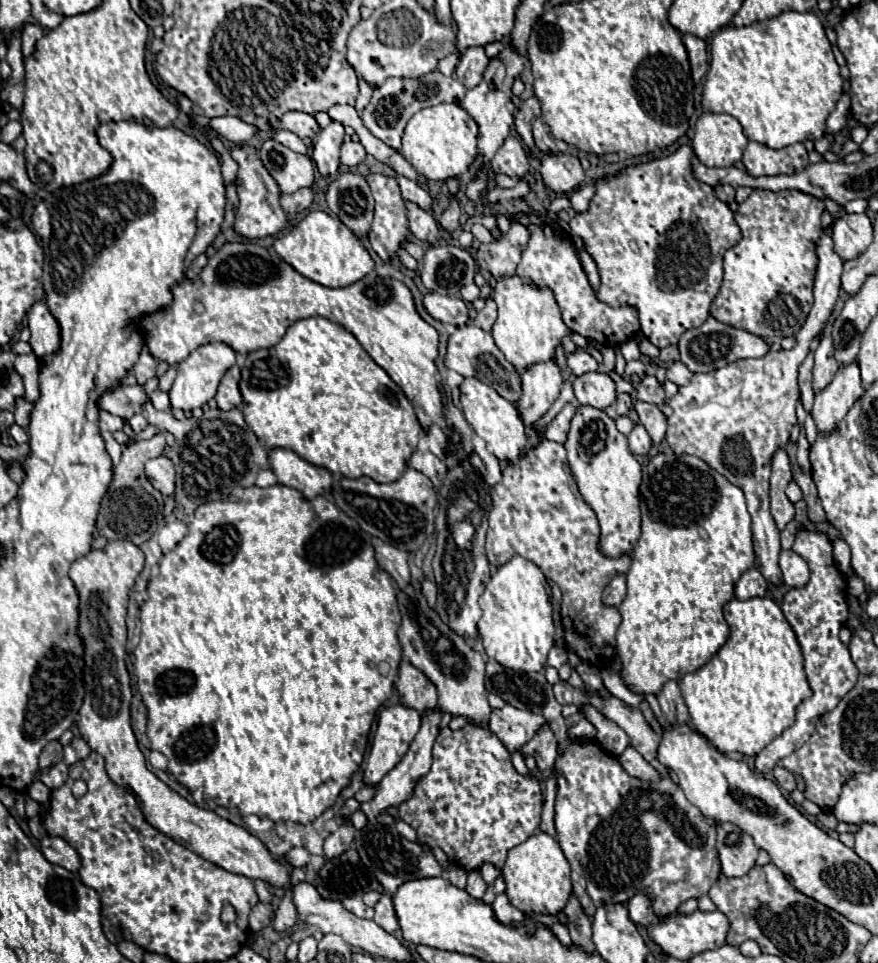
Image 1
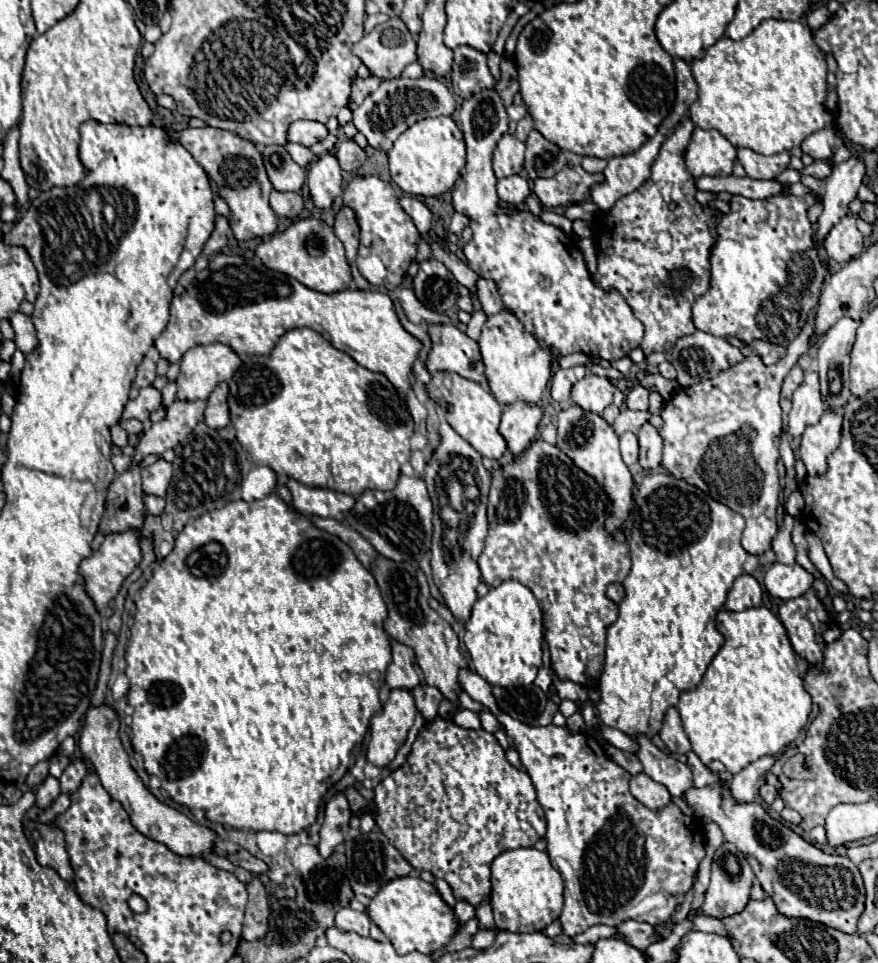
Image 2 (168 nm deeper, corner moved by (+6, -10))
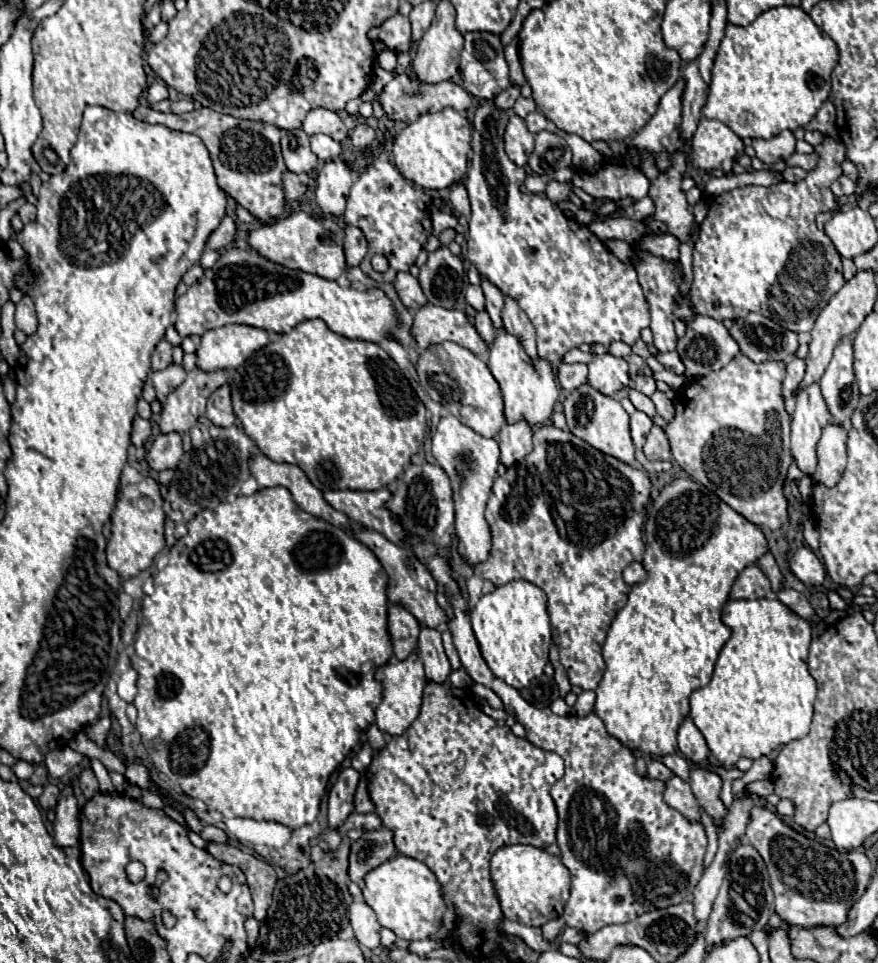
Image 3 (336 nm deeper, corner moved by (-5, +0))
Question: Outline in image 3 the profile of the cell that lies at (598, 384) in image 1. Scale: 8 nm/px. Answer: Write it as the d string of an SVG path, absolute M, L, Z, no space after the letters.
M610 352L594 356L588 364L588 384L592 384L598 392L606 396L614 396L618 390L628 388L628 362L624 358L616 358Z

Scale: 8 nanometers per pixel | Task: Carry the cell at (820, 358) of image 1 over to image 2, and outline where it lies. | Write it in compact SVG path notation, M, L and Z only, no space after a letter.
M809 370L805 374L803 384L793 392L793 408L789 412L789 432L793 436L801 436L805 426L819 422L821 414L825 412L825 404L821 400L819 390L819 374Z

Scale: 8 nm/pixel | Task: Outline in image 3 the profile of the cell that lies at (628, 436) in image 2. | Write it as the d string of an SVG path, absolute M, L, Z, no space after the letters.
M634 412L630 416L630 432L632 432L632 440L634 440L634 446L640 450L644 446L644 440L648 436L652 428L652 420L644 414L644 412Z

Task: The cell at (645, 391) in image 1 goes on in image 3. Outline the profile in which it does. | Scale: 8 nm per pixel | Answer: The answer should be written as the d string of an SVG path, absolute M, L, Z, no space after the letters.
M638 374L634 378L634 388L646 396L652 396L656 392L656 382L652 376L644 376L644 374Z

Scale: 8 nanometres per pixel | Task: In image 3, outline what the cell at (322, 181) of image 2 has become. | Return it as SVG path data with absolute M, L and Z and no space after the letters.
M326 162L316 180L316 202L324 214L342 216L346 210L346 198L350 186L354 184L354 176L346 162Z

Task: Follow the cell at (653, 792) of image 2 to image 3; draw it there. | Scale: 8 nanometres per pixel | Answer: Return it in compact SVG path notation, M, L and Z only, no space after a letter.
M674 776L672 780L666 782L666 792L664 792L664 800L666 804L670 804L672 808L676 808L688 822L702 822L700 820L700 806L696 804L696 798L690 790L690 784L680 780L678 776Z

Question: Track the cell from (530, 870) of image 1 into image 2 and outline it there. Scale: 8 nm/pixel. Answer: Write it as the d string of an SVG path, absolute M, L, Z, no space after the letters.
M537 848L501 852L491 864L491 906L495 926L507 932L541 932L557 920L563 908L563 878L551 866L547 852Z

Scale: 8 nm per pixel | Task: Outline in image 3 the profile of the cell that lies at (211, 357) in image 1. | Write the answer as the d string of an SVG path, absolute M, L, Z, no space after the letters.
M228 324L202 334L202 344L196 352L198 368L212 370L236 370L252 352L268 344L268 332L254 326Z

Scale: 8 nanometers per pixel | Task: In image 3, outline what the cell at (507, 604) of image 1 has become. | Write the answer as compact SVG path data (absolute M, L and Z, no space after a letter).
M514 580L506 586L500 586L480 598L480 602L470 612L470 620L482 658L496 678L504 680L516 690L522 690L534 678L542 676L548 662L552 634L546 610L546 596L538 586L526 580Z

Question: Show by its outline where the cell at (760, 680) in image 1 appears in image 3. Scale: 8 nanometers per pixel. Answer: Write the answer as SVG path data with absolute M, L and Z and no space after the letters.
M768 598L728 600L722 610L722 622L732 630L732 636L720 650L710 684L692 692L690 718L706 738L718 764L732 768L742 756L756 760L770 754L770 750L808 734L816 700L816 680L812 680L808 672L810 620L798 616L782 602Z

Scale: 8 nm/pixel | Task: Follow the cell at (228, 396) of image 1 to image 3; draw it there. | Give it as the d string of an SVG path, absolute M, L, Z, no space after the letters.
M224 384L222 388L218 388L210 398L208 398L208 406L206 406L206 416L210 418L212 424L228 428L236 422L234 410L232 410L232 402L230 402L230 386Z

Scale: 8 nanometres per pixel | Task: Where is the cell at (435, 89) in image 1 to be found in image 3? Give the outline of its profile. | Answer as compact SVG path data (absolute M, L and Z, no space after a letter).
M398 76L394 78L390 84L384 86L384 92L380 94L380 102L386 110L386 114L392 118L392 120L398 120L398 122L412 122L414 116L418 114L426 114L426 112L438 112L446 106L458 110L458 112L466 112L472 104L472 98L470 94L454 84L454 82L440 82L440 84L422 84L418 82L416 78L410 78L410 76Z

